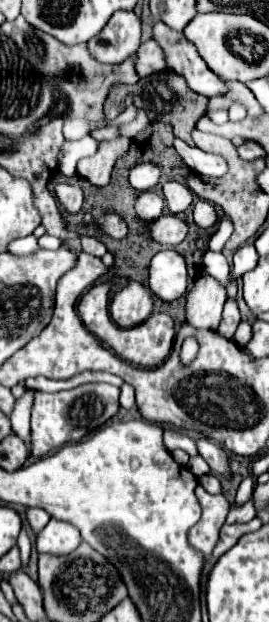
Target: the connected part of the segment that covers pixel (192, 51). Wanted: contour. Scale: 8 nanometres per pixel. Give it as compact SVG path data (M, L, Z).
M158 21L154 25L154 39L162 45L166 53L168 69L180 73L192 91L206 97L226 93L226 85L216 73L208 69L206 61L196 53L196 47L184 37L184 33L174 31Z

